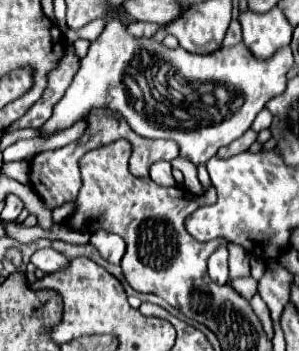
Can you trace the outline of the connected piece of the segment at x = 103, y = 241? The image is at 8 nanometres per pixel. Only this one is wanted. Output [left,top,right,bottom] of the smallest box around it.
[90,230,122,264]

